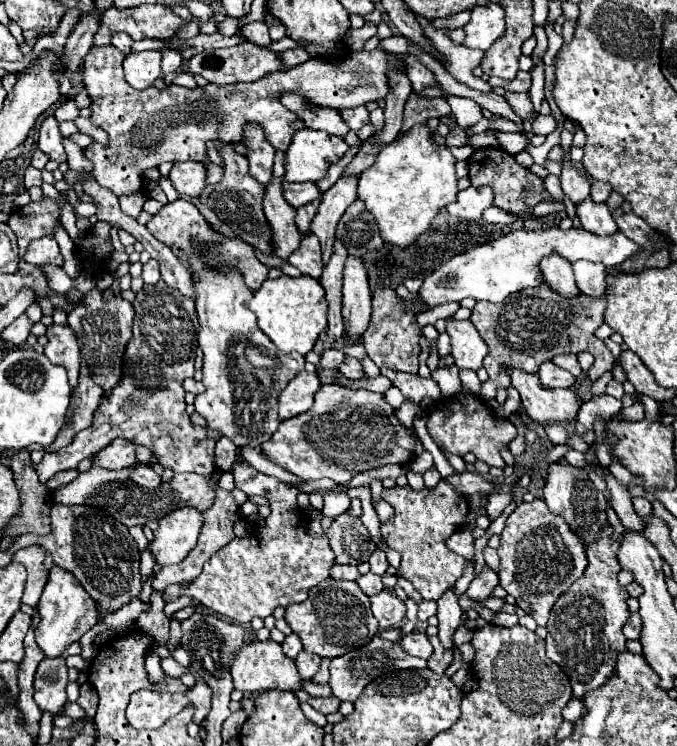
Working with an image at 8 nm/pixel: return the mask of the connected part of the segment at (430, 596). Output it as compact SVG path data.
M439 480L439 484L431 490L423 488L419 492L411 486L395 486L391 490L383 490L381 498L395 510L395 516L381 524L381 532L387 544L403 556L397 574L409 580L413 588L423 596L423 600L437 600L441 592L449 588L449 584L457 582L467 564L467 558L451 552L445 546L445 540L465 522L469 502L465 500L465 496L457 494L445 480Z

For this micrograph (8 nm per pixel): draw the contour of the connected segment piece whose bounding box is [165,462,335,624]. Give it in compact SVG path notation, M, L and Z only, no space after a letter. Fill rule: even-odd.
M235 462L229 472L233 474L239 490L263 496L269 502L271 516L263 518L261 526L257 526L249 536L233 538L227 546L215 552L191 586L185 588L181 584L173 584L165 596L167 600L191 596L217 614L225 614L239 624L247 624L255 616L267 618L277 606L287 608L293 602L303 602L307 592L329 576L329 568L335 562L327 536L313 534L309 530L309 516L297 506L297 488L257 472L247 462ZM283 584L289 592L283 592Z

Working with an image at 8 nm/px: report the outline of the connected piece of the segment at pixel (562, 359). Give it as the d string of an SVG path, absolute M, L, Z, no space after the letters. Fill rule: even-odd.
M561 354L561 356L555 356L553 362L565 370L569 370L573 376L581 376L581 366L577 362L577 356L575 354Z

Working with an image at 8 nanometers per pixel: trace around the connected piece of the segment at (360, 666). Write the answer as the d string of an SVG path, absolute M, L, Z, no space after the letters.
M375 636L369 644L365 644L365 648L357 648L345 656L339 656L339 658L333 658L331 660L331 666L329 666L329 672L331 672L331 678L329 678L329 686L331 686L331 692L335 698L339 700L349 700L349 702L355 702L359 692L377 676L385 674L385 672L393 672L393 670L405 670L405 668L425 668L427 662L421 660L421 658L409 658L405 656L405 652L401 652L399 648L399 642L389 642L389 640L381 640L379 636Z

